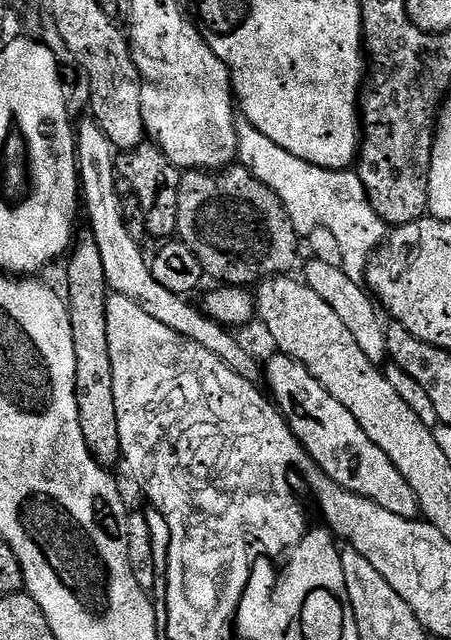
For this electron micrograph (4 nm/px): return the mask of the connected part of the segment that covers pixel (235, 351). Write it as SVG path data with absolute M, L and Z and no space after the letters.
M86 117L78 131L78 167L82 181L82 193L86 213L90 221L89 230L100 251L107 288L116 295L133 301L148 317L167 325L173 332L188 337L197 344L204 345L234 373L249 383L259 384L264 377L261 364L246 351L245 347L231 335L226 327L209 319L201 310L197 311L183 296L164 289L151 275L149 262L140 251L135 239L130 235L122 215L122 205L116 195L117 160L116 149L91 118Z

